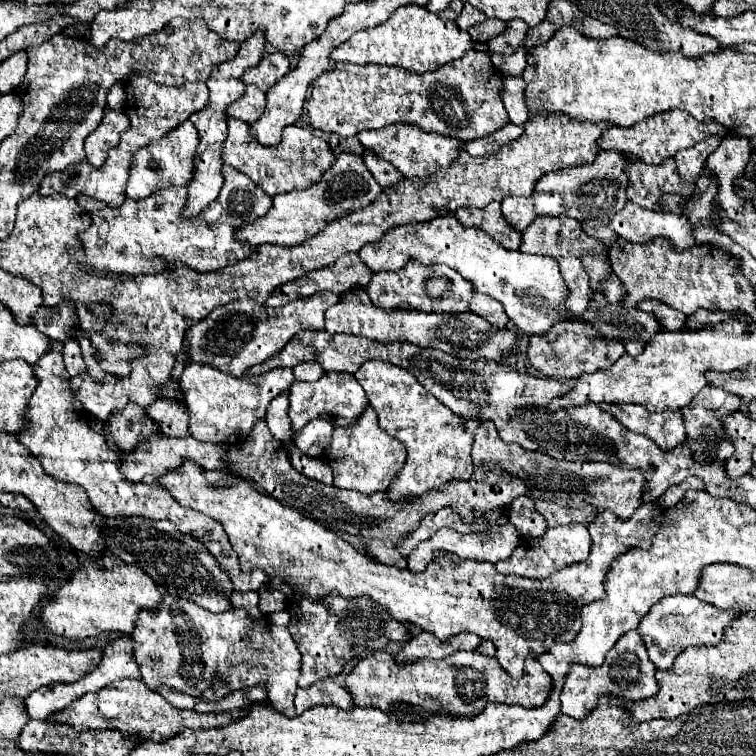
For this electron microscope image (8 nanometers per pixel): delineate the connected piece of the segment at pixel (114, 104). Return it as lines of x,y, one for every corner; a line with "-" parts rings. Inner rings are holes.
114,84
108,92
108,108
114,108
114,110
120,110
124,108
124,102
126,102
126,92
124,92
124,86
122,84

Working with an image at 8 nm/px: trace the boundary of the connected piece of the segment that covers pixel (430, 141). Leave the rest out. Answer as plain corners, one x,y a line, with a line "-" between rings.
390,124
380,130
362,130
358,134
358,140
364,148
374,150
382,160
390,162
400,170
404,178
426,178
440,168
450,166
460,152
460,142
436,132
424,132
412,124

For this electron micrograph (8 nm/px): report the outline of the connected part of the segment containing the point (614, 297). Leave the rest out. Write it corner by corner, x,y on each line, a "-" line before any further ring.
612,274
612,278
604,282
604,300
608,304
620,304
620,298
624,298
624,290
620,290
620,278

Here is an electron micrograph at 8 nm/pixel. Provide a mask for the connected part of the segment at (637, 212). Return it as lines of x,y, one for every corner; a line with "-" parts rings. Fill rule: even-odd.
628,202
624,210
610,220
608,226
624,240
636,244
650,242
658,236
666,238
674,250
686,250
696,244
690,234
692,226
688,226
688,220
684,220
684,216
646,210
632,202

